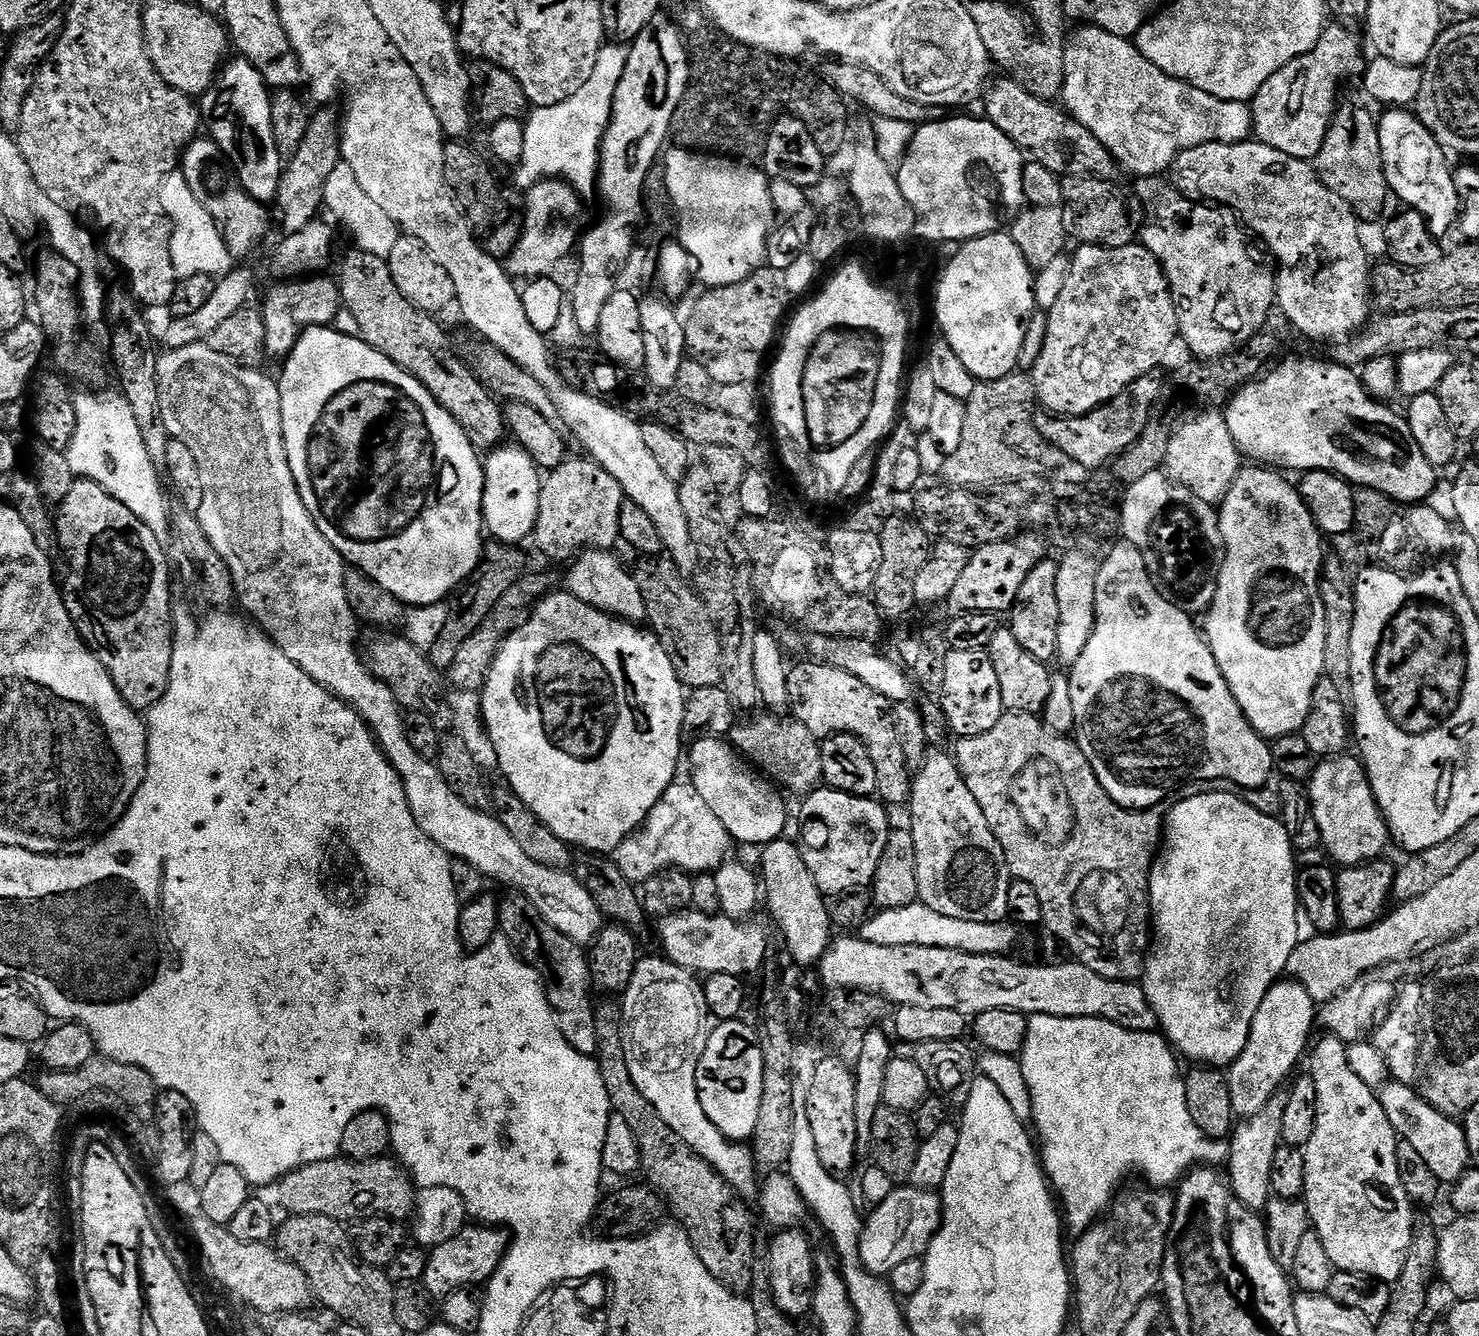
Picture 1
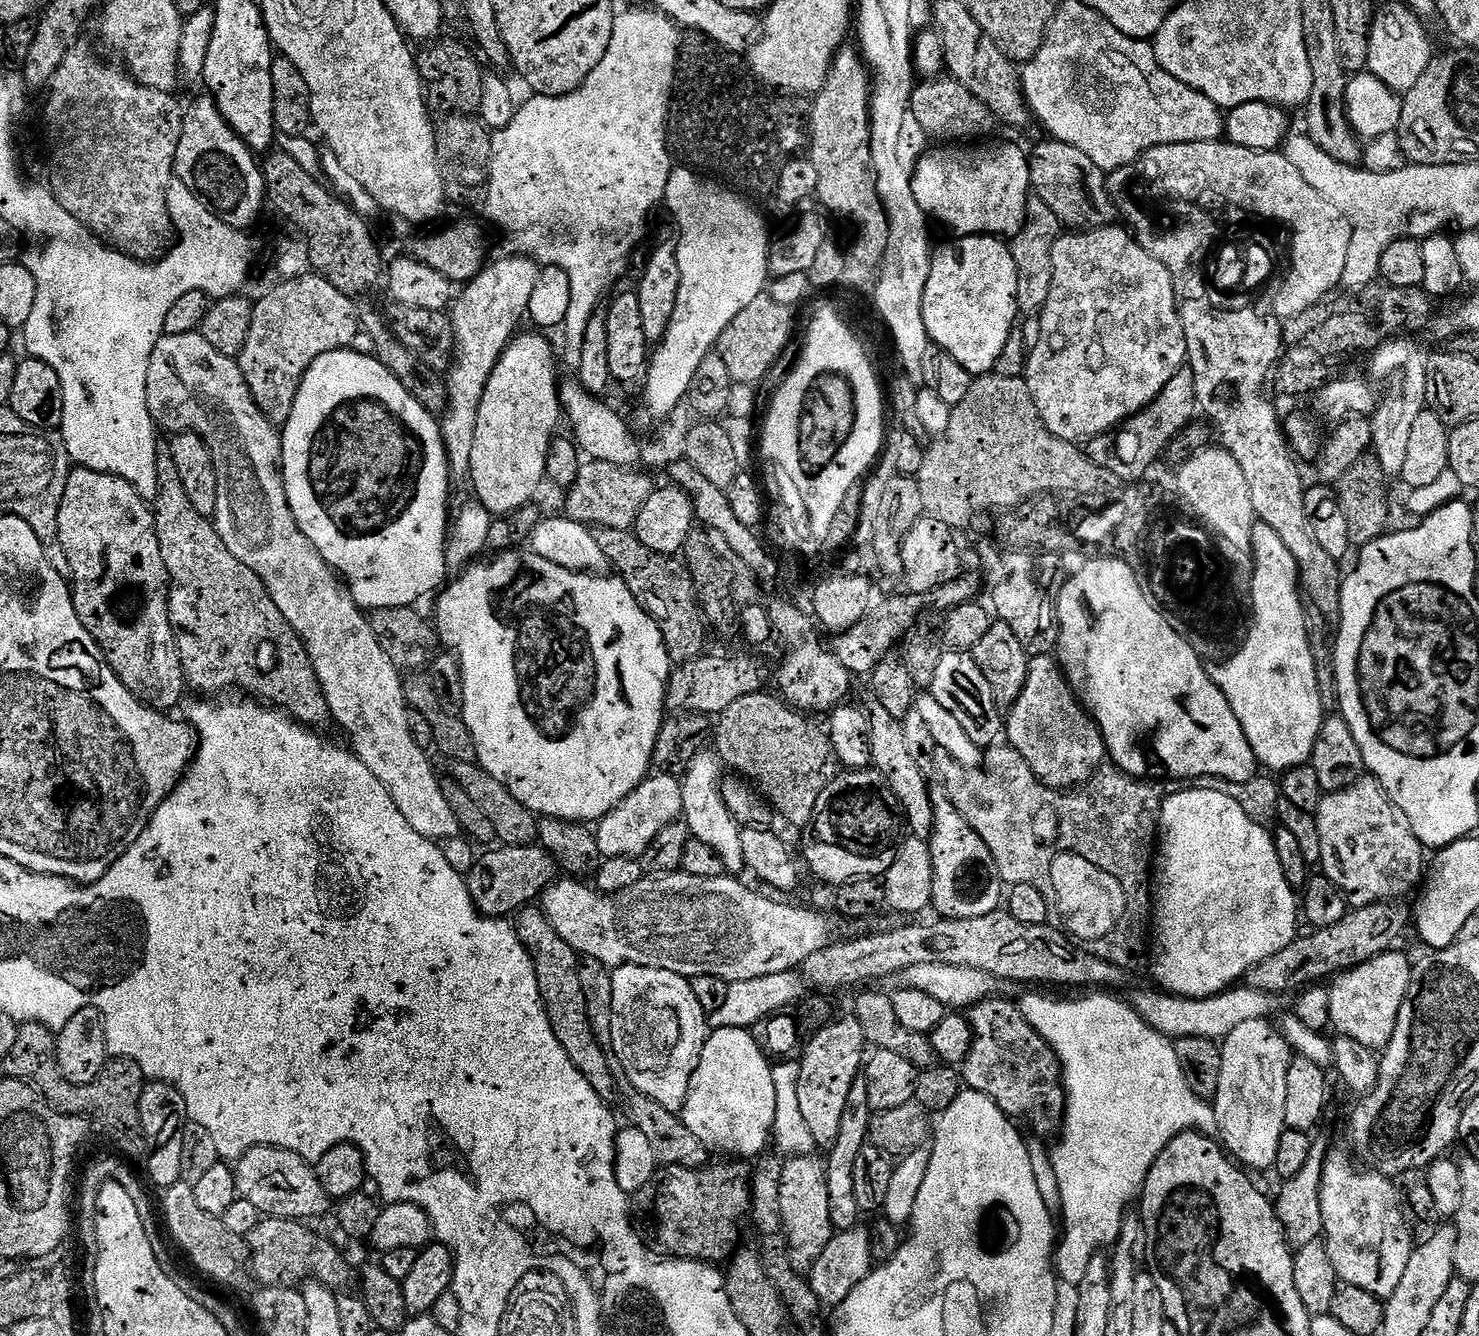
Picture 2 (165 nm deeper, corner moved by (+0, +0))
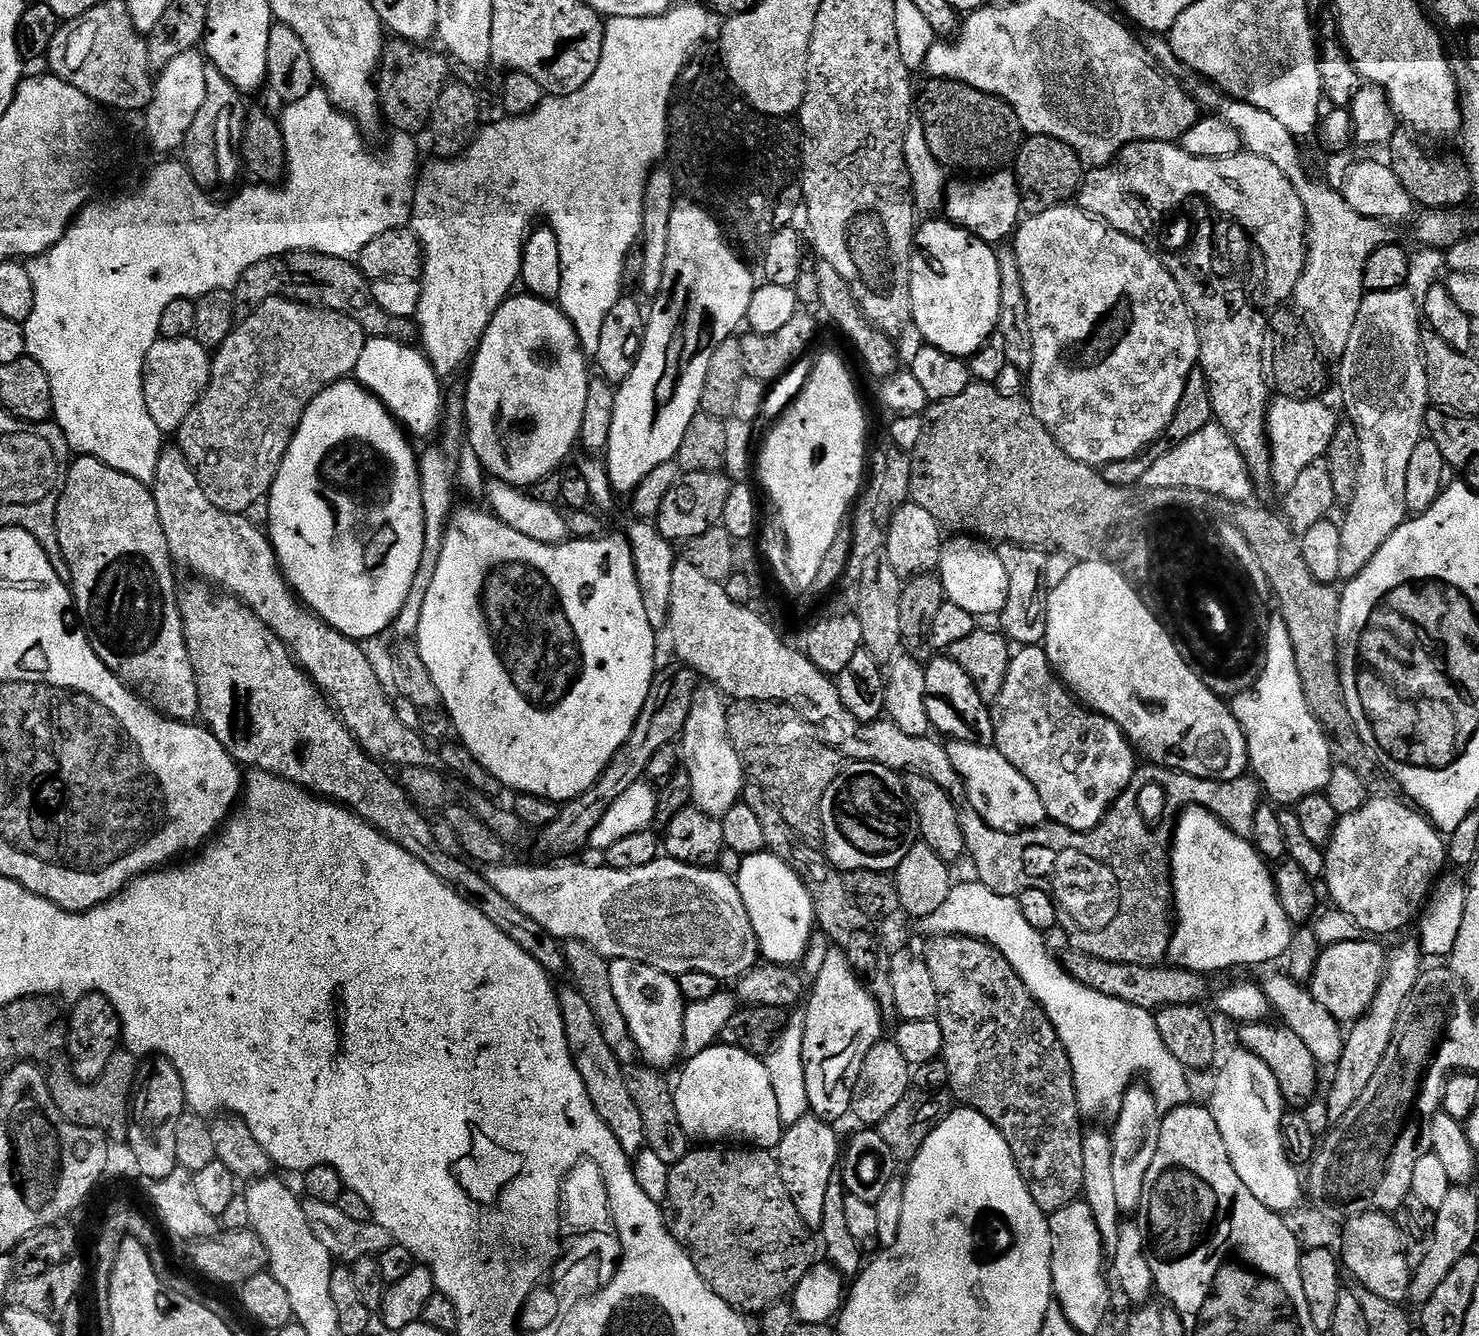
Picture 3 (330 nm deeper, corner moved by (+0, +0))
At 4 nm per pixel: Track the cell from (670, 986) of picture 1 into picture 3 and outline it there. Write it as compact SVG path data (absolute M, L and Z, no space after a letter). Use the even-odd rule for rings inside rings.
M613 960L610 963L610 986L614 986L614 998L618 998L618 1007L622 1009L622 1014L626 1017L626 1026L630 1026L630 1034L634 1038L636 1043L636 1051L639 1059L643 1061L649 1068L655 1068L657 1070L668 1070L668 1067L675 1062L676 1059L682 1056L684 1048L683 1042L683 1020L684 1020L684 1009L686 1001L682 993L680 992L679 979L670 974L666 974L662 970L658 970L654 966L649 964L643 964L642 962L634 962L633 960Z

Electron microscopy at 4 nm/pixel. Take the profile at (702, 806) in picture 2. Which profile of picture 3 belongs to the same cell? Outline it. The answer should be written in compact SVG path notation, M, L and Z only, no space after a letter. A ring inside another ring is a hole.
M697 687L686 726L678 740L678 748L683 756L683 771L690 778L692 804L695 807L719 818L726 814L726 810L730 810L730 806L741 803L746 783L744 763L738 758L738 750L734 750L730 742L728 704L715 687Z

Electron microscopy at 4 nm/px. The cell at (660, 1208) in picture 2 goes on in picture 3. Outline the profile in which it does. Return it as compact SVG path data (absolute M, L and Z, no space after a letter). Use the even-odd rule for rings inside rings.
M696 1146L689 1150L677 1164L671 1165L668 1173L670 1174L670 1186L666 1186L666 1198L662 1205L668 1232L688 1251L688 1256L694 1262L698 1274L708 1283L710 1290L714 1290L714 1294L718 1294L718 1298L722 1298L722 1302L726 1302L741 1314L749 1314L748 1312L760 1314L791 1295L792 1289L812 1267L814 1257L812 1257L812 1248L808 1245L810 1229L802 1222L802 1218L786 1190L786 1182L782 1182L780 1173L780 1163L771 1151L751 1146Z

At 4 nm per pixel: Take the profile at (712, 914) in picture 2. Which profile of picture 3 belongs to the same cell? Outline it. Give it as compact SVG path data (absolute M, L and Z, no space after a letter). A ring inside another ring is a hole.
M657 858L646 866L627 868L626 870L618 870L617 868L607 866L599 867L591 868L588 864L560 864L557 868L531 868L530 865L524 864L519 868L516 864L505 862L489 867L486 875L490 886L494 886L494 890L498 890L498 894L502 894L505 898L510 898L510 902L514 902L518 906L518 910L522 910L522 914L530 914L530 918L534 918L534 922L538 922L538 926L545 928L557 940L561 942L566 940L586 942L586 946L598 950L598 954L602 954L605 960L609 962L613 960L642 962L677 978L682 974L690 974L691 972L714 974L714 978L721 982L727 982L727 980L735 982L740 977L746 975L751 968L757 967L758 961L761 959L760 943L754 934L754 926L750 922L750 914L746 914L746 906L742 902L742 894L738 890L735 879L729 873L713 870L708 866L683 864L677 860L667 858Z

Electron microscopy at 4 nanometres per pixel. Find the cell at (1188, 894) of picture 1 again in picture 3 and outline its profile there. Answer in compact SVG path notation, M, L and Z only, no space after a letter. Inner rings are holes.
M1186 807L1178 819L1170 845L1174 927L1167 959L1177 968L1201 974L1224 972L1239 964L1268 964L1279 956L1281 959L1292 941L1294 925L1286 918L1286 910L1282 910L1282 902L1276 897L1273 873L1251 839L1234 834L1208 809Z

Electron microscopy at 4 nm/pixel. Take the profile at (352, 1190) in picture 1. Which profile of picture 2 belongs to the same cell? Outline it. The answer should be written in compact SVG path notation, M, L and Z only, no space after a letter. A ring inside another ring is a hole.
M263 1144L251 1148L242 1159L235 1161L234 1171L237 1193L246 1202L256 1206L265 1217L313 1222L327 1212L329 1215L330 1197L326 1190L322 1190L315 1167L297 1152Z

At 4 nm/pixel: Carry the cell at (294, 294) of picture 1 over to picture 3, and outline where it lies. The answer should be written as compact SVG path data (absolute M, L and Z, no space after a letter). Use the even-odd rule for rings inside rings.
M280 296L262 302L245 316L248 317L245 320L243 317L237 323L236 327L232 329L232 333L226 338L226 342L222 342L222 346L215 349L212 356L212 376L208 380L206 390L200 395L199 402L190 410L190 414L186 414L186 418L180 424L178 433L180 453L188 459L188 464L194 470L202 490L206 490L206 498L210 498L210 502L214 502L214 506L218 506L218 510L239 512L241 514L247 513L249 511L247 508L254 507L259 500L261 503L271 492L272 483L276 480L276 475L282 466L284 456L288 452L290 442L302 422L302 414L306 414L310 402L314 398L318 398L318 394L322 394L324 388L327 388L330 384L337 384L339 380L347 380L355 373L358 358L362 355L362 346L366 339L362 326L358 326L358 322L354 322L354 318L346 318L346 314L338 314L325 308L312 308L309 304L284 300Z

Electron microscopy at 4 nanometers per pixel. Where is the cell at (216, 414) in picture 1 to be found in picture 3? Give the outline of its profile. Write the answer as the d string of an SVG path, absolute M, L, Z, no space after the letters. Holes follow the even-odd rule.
M192 336L177 340L156 341L144 363L144 397L146 410L154 418L154 426L162 434L179 433L180 424L199 402L212 376L212 356L209 349L201 346Z

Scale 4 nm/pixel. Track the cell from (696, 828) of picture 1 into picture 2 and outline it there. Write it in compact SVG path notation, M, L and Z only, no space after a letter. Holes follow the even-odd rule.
M652 774L645 778L617 808L595 825L594 831L601 857L643 857L650 842L658 838L660 831L681 819L684 806L680 786L681 781L671 774Z

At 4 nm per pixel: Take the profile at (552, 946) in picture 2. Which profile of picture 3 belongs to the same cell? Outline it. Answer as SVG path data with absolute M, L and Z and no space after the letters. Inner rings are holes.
M574 986L560 988L558 995L560 998L560 1009L562 1010L562 1026L566 1030L566 1046L572 1055L574 1066L578 1074L582 1074L582 1082L586 1086L586 1094L590 1094L590 1102L594 1102L594 1110L606 1126L610 1126L610 1134L618 1138L618 1146L630 1158L635 1158L643 1148L645 1148L644 1131L642 1130L642 1113L638 1111L638 1105L634 1103L634 1098L630 1098L630 1090L626 1090L626 1078L624 1070L621 1068L614 1050L606 1046L606 1038L602 1038L602 1029L598 1027L598 1022L594 1018L594 1013L590 1011L590 1006L586 1006L586 998Z

